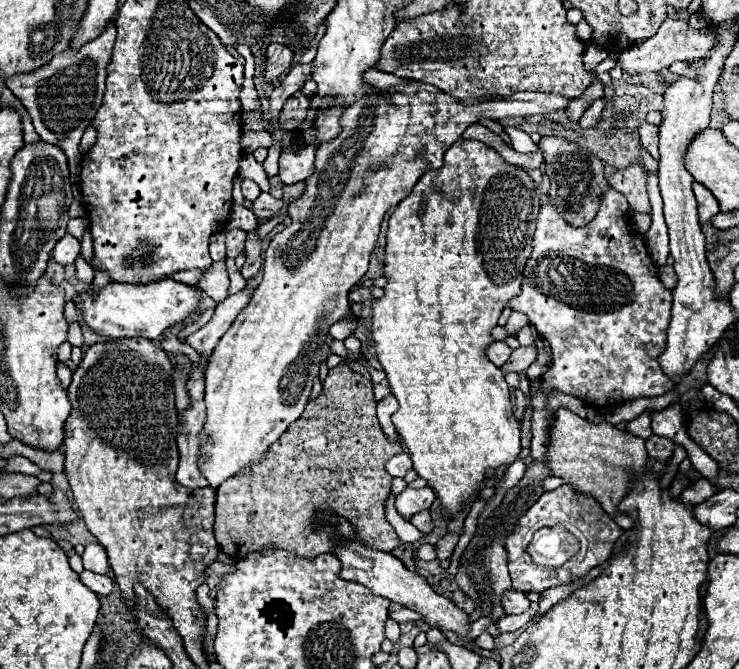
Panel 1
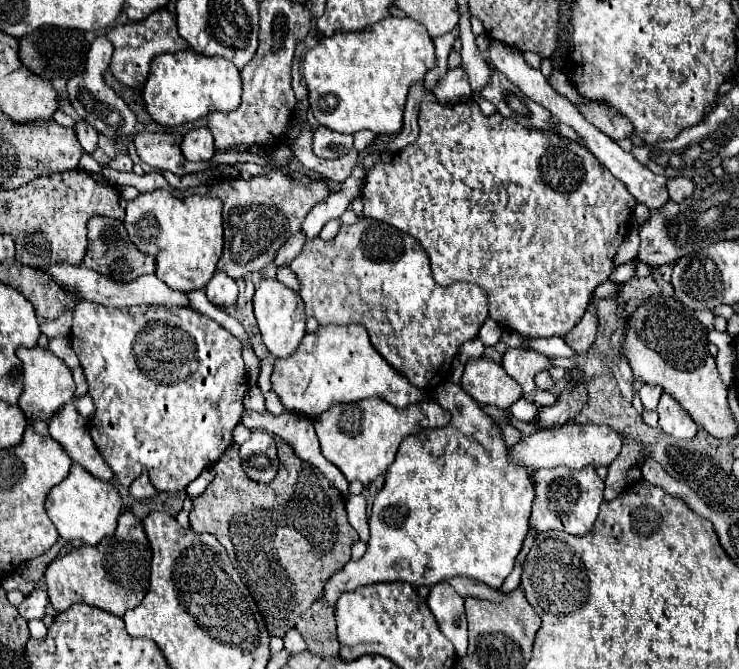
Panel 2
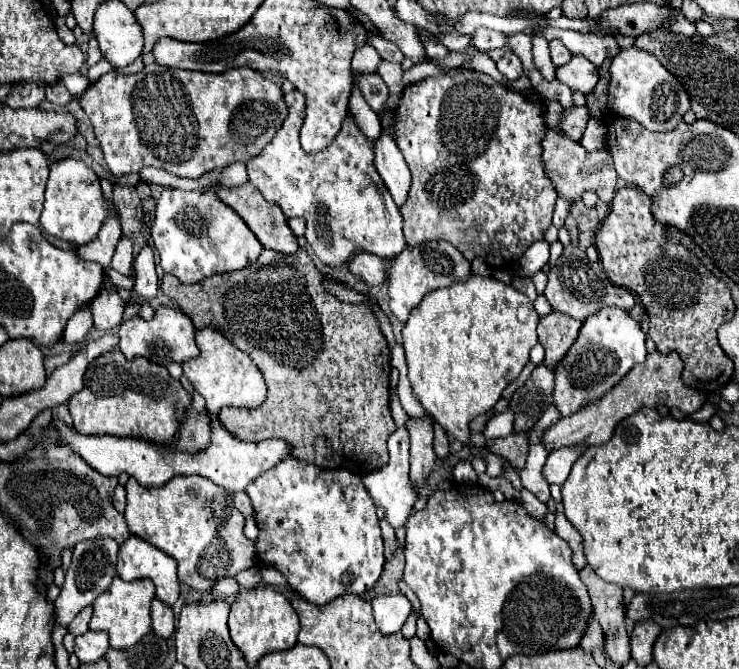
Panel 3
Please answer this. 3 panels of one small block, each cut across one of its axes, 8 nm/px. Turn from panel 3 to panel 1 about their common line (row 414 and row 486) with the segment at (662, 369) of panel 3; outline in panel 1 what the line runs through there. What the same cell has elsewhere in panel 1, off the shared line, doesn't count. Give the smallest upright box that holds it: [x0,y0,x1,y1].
[546,408,648,514]

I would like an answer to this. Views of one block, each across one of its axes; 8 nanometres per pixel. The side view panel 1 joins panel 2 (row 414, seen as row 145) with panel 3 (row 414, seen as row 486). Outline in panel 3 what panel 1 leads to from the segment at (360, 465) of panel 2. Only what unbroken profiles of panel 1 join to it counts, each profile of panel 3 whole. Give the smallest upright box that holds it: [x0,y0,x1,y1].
[182,328,266,418]

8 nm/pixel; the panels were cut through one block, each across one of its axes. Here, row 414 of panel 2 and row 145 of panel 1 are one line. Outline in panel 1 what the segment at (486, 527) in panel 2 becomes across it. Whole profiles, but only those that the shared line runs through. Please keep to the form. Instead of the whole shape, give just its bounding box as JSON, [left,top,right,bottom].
[372,138,538,518]

